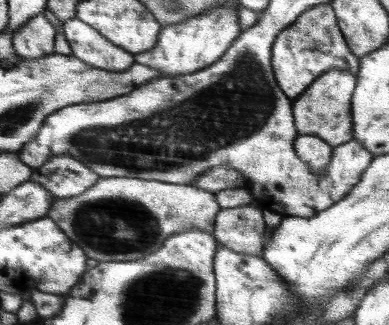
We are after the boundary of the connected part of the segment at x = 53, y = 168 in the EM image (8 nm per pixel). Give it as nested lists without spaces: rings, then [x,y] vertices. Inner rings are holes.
[[[58,155],[42,168],[35,169],[30,180],[42,184],[57,198],[72,199],[86,195],[102,177],[77,158]]]

